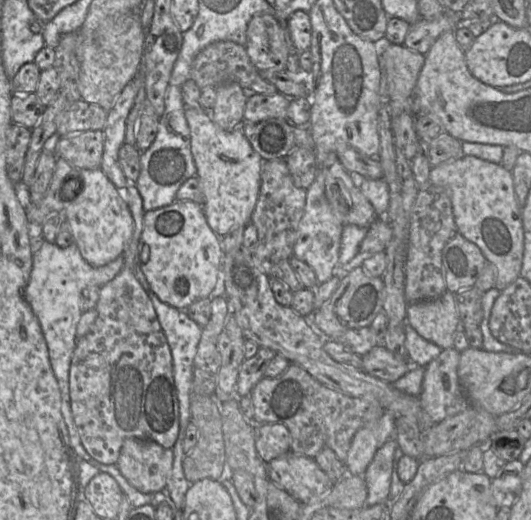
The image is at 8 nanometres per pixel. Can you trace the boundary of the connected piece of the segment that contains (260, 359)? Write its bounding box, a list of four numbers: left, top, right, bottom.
[236,347,276,398]

